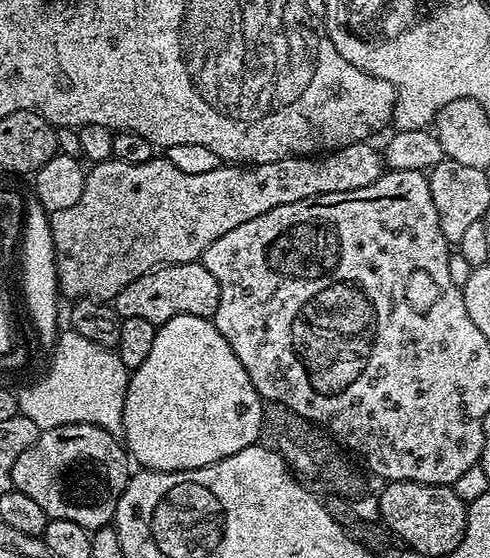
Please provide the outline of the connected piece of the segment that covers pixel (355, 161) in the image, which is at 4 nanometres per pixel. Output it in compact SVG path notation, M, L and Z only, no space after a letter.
M358 141L349 147L333 149L330 153L312 155L310 157L282 157L273 163L261 163L260 165L248 165L246 163L223 163L213 171L201 171L201 175L188 175L185 171L173 167L162 156L156 155L145 163L121 163L117 160L96 161L86 170L85 191L81 191L81 199L73 203L73 207L64 207L62 211L50 214L50 226L52 243L55 248L56 279L59 281L59 292L64 298L70 299L94 299L104 303L110 302L122 289L129 287L133 279L141 279L149 271L159 268L160 265L180 265L190 261L199 261L203 253L225 231L233 231L233 227L241 227L241 223L249 223L249 219L257 219L257 215L265 215L265 211L273 211L273 207L281 207L285 203L297 203L301 199L309 199L317 195L333 195L337 191L357 191L357 187L367 187L373 183L385 171L383 154L377 148L374 149L367 141Z

